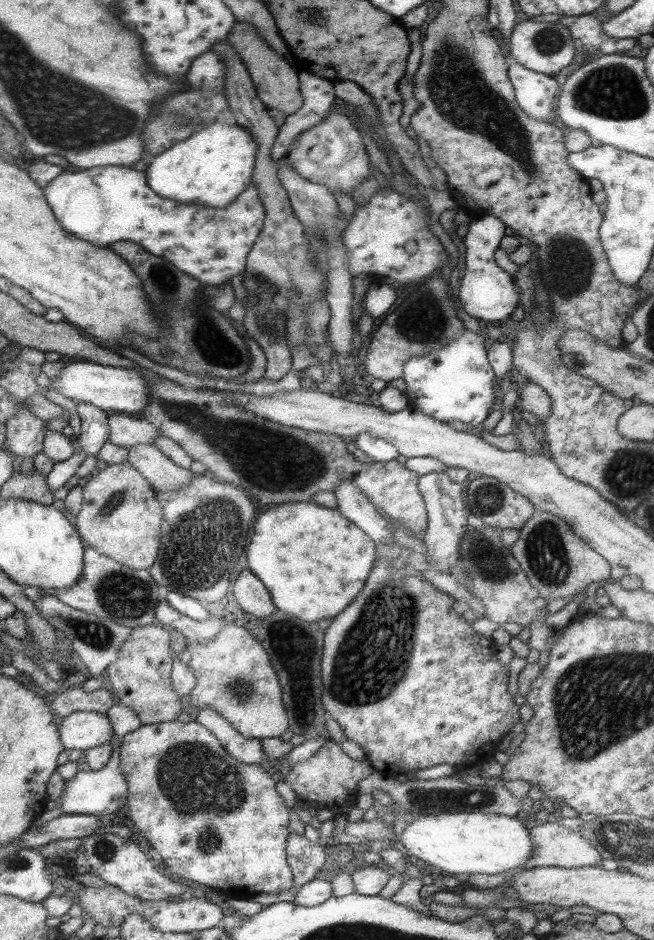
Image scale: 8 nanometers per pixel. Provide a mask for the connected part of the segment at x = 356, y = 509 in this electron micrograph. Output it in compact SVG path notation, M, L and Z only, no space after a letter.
M341 479L332 493L337 501L336 511L360 528L374 543L394 542L387 519L375 510L353 481Z

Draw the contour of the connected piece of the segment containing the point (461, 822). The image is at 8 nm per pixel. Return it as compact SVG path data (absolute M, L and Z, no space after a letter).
M438 812L410 820L397 836L398 846L411 859L419 859L460 878L471 874L495 875L517 870L533 854L533 843L522 818L482 812Z

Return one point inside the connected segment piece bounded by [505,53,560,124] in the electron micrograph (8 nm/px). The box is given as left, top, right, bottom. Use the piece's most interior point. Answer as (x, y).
(534, 94)

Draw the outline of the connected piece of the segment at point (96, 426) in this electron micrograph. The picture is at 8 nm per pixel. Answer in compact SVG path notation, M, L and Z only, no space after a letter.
M77 403L75 410L80 420L80 435L77 444L86 456L96 456L96 452L109 437L108 416L101 409L85 403Z

